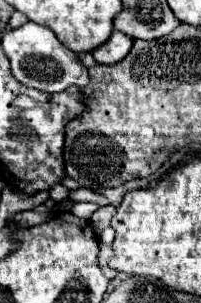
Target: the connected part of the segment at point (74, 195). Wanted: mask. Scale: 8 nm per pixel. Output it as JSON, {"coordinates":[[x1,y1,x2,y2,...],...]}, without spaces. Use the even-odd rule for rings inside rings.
{"coordinates":[[72,189,70,191,70,195,68,195,72,201,94,201,94,203,98,203,98,205,108,205,108,201,102,197,102,195,98,195,98,193,94,193,94,191,88,191,88,189]]}

